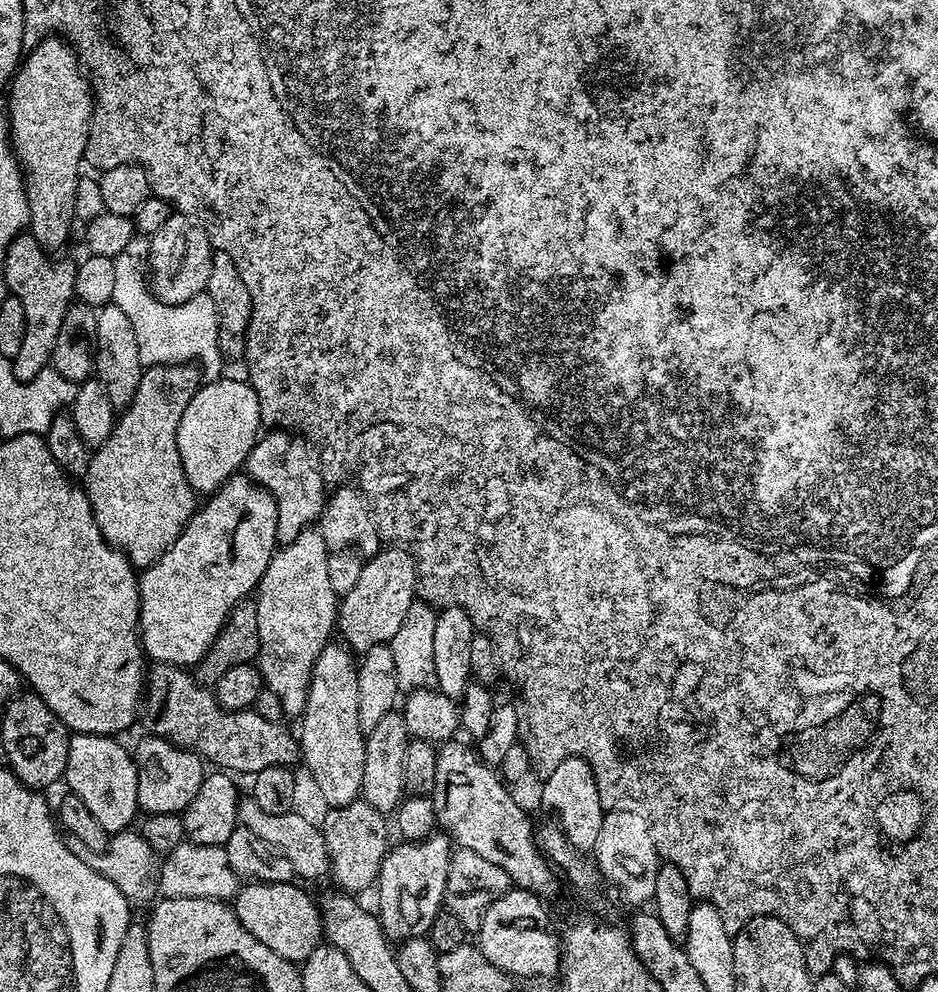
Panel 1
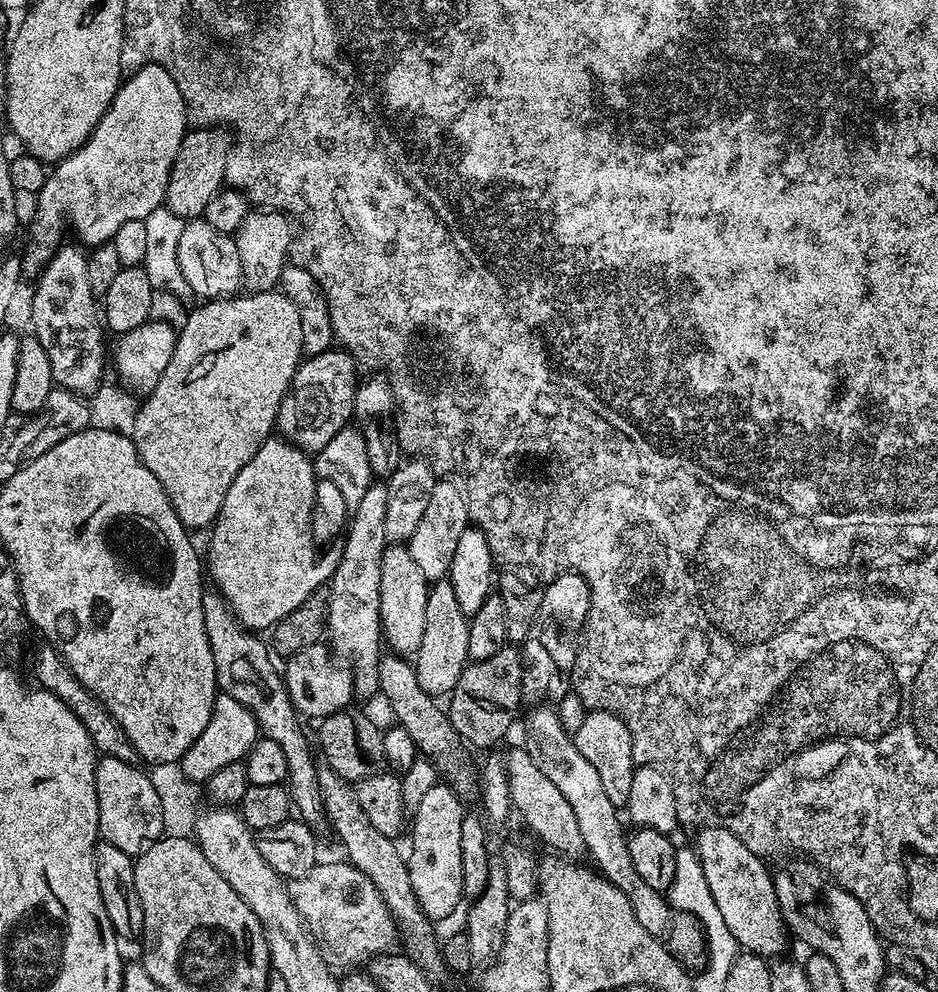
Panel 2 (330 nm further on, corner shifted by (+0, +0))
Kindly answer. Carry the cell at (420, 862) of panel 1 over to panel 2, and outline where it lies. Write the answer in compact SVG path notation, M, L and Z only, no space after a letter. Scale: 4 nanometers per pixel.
M438 782L418 802L410 820L412 849L407 849L406 859L410 886L414 886L416 901L428 919L433 922L444 920L465 899L462 886L462 822L466 809L460 805L456 792Z

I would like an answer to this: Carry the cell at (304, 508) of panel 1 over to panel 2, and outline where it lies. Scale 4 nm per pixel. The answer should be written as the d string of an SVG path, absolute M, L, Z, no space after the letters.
M329 350L309 356L296 369L292 386L282 398L276 428L288 443L309 454L317 454L340 430L349 427L356 406L358 365L351 354Z

